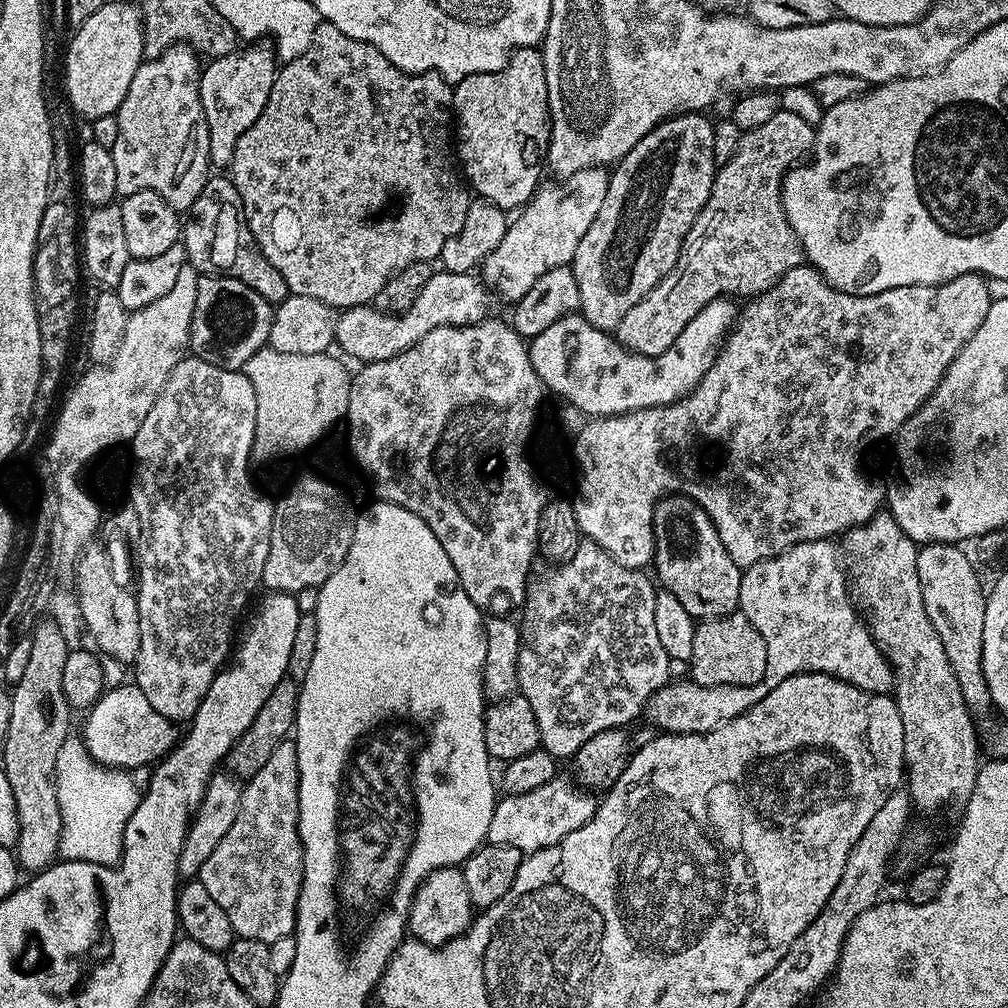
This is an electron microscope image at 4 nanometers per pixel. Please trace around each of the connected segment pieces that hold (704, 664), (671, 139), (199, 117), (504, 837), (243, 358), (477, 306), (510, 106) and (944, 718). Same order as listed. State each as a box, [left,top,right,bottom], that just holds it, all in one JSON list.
[[690,611,766,686],[571,114,718,331],[111,43,210,214],[487,778,597,854],[188,275,274,370],[334,271,487,362],[452,47,552,210],[842,510,982,810]]

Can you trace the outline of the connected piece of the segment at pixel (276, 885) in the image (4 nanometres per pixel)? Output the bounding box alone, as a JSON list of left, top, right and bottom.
[198,739,304,945]

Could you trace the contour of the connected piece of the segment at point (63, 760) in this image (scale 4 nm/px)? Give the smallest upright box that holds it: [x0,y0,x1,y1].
[56,738,141,865]

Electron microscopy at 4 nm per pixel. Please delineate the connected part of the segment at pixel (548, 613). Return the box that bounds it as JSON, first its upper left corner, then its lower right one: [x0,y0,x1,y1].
[518,542,670,758]

